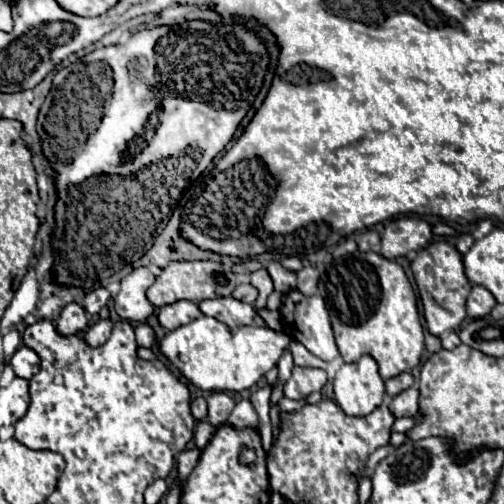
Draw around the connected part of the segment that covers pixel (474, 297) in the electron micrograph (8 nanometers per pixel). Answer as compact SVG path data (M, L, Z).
M473 285L469 297L467 297L467 315L473 319L485 317L489 315L489 311L497 305L495 297L491 295L489 289L485 289L483 285Z

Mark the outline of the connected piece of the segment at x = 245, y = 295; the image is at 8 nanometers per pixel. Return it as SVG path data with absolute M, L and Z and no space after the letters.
M241 283L241 285L237 285L233 297L239 299L239 301L243 301L243 303L253 305L255 299L257 299L257 289L255 289L251 283Z

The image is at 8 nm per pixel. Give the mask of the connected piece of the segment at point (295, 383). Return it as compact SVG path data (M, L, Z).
M293 367L291 377L283 387L283 395L289 399L305 399L313 391L321 391L327 383L327 373L313 367Z

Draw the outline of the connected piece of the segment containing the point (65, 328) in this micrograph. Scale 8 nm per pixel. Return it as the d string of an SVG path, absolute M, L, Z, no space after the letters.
M69 303L63 307L61 311L61 317L55 321L55 327L57 327L57 333L59 335L73 335L73 333L81 333L85 331L85 327L89 325L89 319L87 319L87 313L81 305L77 303Z

